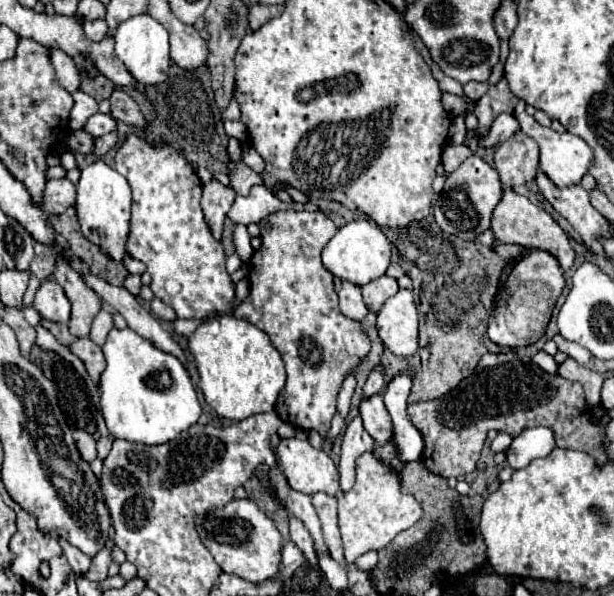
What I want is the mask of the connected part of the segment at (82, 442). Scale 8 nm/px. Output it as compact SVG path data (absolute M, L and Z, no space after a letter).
M77 429L77 431L73 433L73 439L75 439L75 445L77 445L77 449L79 449L81 457L83 457L85 461L89 461L89 463L91 463L91 461L97 457L93 435L89 435L89 433L87 433L87 431L83 431L83 429Z

